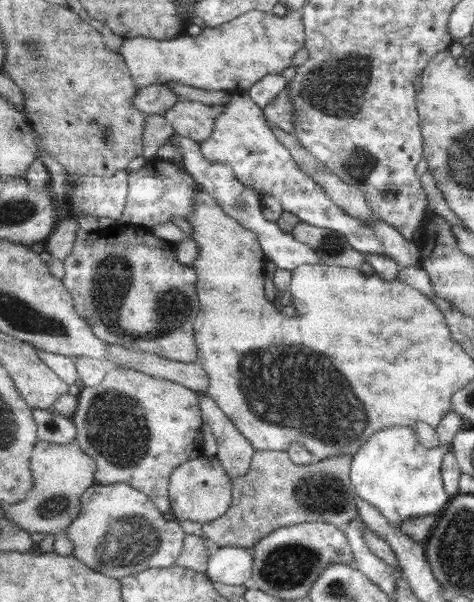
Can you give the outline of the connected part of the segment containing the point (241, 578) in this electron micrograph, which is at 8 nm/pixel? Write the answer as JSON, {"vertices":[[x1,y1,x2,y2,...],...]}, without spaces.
{"vertices":[[240,546,213,548,209,554,207,571,208,580,226,585,250,584,252,555,249,549]]}

